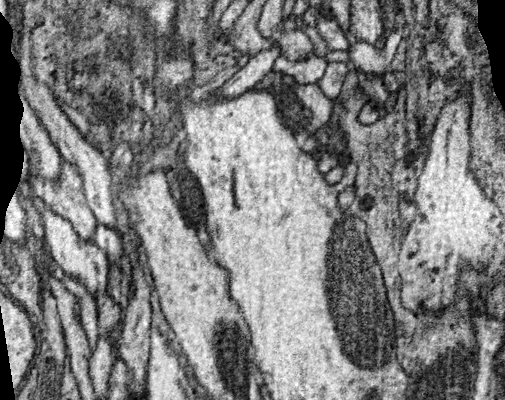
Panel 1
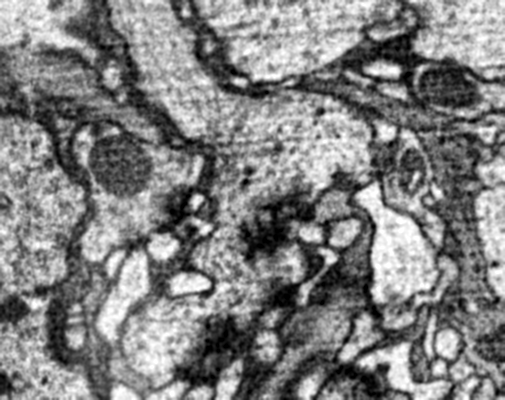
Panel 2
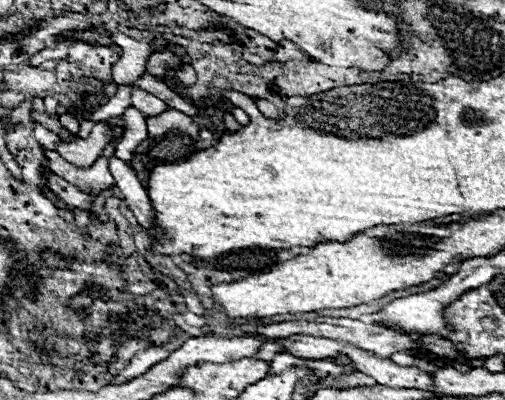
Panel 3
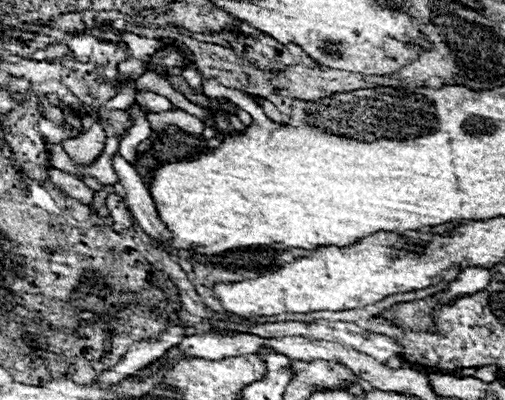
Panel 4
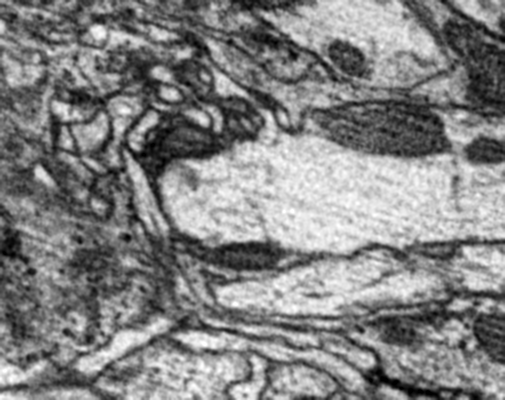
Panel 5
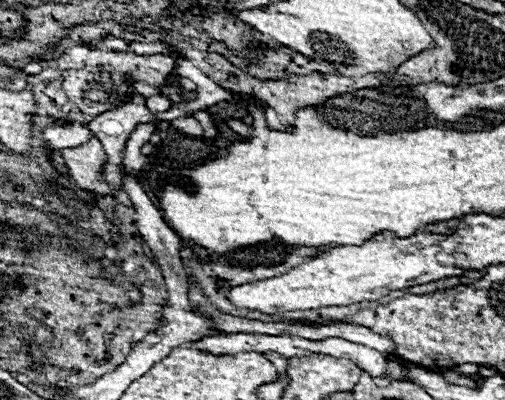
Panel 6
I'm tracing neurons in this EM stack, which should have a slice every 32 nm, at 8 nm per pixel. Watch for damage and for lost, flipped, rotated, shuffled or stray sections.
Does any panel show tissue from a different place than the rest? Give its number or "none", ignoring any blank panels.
2

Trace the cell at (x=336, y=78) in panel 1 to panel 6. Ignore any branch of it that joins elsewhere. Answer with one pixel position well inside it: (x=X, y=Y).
(x=158, y=103)

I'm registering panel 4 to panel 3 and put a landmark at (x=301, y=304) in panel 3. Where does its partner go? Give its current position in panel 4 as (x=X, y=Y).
(x=298, y=305)

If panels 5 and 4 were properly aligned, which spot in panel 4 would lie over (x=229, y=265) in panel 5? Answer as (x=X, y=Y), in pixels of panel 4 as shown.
(x=236, y=266)

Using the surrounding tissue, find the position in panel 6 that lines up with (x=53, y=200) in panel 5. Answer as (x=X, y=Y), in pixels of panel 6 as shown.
(x=55, y=226)

